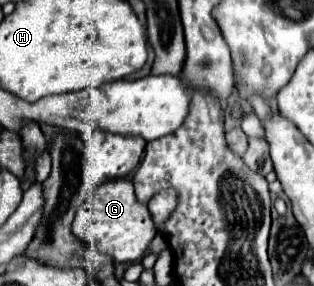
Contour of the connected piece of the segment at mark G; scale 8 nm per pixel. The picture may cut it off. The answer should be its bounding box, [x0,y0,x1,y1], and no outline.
[72,178,156,262]

